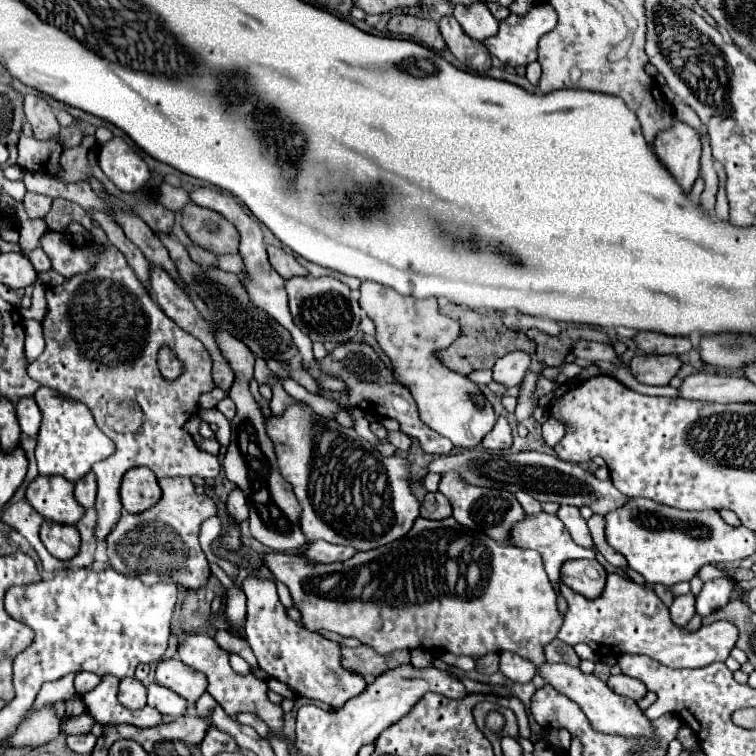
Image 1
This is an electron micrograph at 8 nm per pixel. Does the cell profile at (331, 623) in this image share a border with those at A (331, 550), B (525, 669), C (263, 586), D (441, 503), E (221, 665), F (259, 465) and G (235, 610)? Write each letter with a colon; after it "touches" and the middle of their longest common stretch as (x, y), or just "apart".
A: touches (324, 563)
B: touches (519, 655)
C: touches (308, 630)
D: touches (434, 519)
E: apart
F: touches (285, 551)
G: apart

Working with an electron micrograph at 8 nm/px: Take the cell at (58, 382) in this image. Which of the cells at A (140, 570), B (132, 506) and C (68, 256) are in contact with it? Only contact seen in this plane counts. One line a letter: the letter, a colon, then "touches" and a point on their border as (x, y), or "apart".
A: touches (173, 476)
B: touches (125, 473)
C: touches (86, 269)

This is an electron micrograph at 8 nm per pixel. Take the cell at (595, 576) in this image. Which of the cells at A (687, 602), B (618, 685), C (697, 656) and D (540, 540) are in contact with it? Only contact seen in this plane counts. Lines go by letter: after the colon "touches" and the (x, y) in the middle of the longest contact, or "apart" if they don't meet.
A: apart
B: apart
C: touches (583, 594)
D: touches (572, 559)

